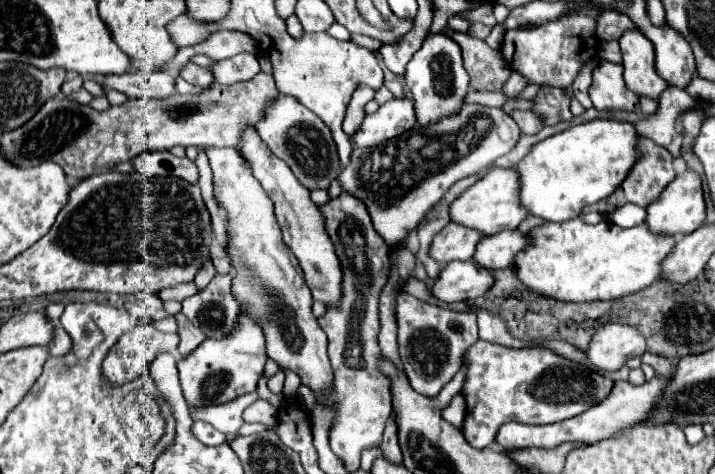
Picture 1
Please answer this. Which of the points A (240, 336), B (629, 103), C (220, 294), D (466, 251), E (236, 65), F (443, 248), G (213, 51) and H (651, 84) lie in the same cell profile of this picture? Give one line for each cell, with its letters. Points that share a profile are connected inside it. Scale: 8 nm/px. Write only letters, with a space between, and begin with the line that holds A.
A
B
C
D F
E
G
H

